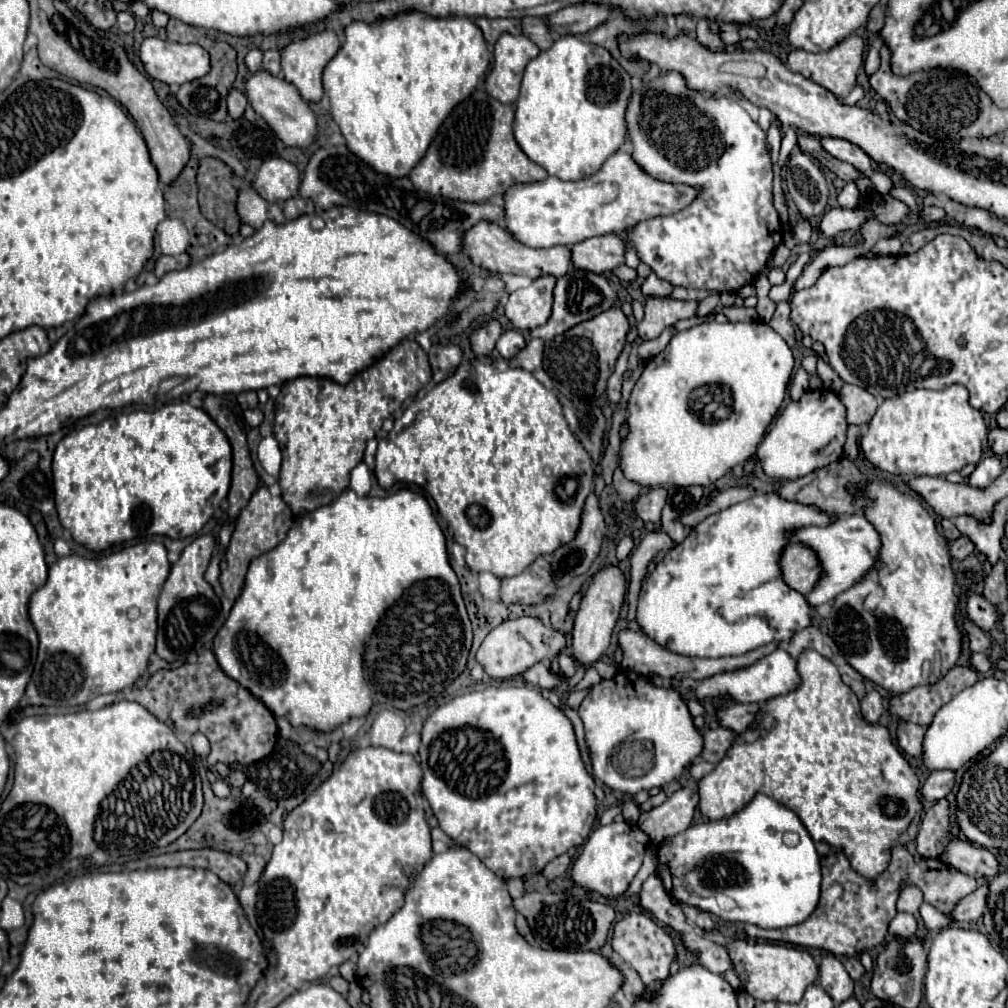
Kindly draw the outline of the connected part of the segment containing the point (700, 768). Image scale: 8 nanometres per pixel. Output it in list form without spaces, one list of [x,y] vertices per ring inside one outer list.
[[[698,758],[698,760],[694,760],[692,766],[690,766],[690,774],[692,774],[696,780],[700,780],[700,778],[704,778],[706,774],[710,774],[714,768],[716,768],[714,762],[706,762],[706,760]]]

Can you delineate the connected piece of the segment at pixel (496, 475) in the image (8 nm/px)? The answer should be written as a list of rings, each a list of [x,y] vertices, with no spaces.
[[[464,360],[460,365],[454,376],[430,388],[424,394],[424,398],[414,400],[412,406],[394,422],[392,432],[386,438],[382,438],[378,444],[374,474],[378,478],[378,484],[386,490],[392,488],[394,480],[398,480],[404,484],[416,484],[424,488],[428,494],[432,494],[432,500],[438,506],[440,516],[448,522],[448,526],[454,532],[454,540],[466,548],[468,568],[474,572],[492,572],[498,578],[506,578],[506,576],[520,574],[526,566],[530,566],[530,562],[534,562],[534,558],[542,554],[552,554],[562,544],[568,544],[576,538],[576,532],[580,528],[584,500],[592,492],[592,480],[594,480],[592,458],[570,432],[558,398],[550,390],[546,390],[530,372],[522,368],[496,368],[494,364],[480,362],[480,360]]]

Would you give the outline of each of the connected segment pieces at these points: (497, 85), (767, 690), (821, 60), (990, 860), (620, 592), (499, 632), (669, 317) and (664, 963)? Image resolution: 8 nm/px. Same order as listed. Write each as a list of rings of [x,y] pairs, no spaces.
[[[502,34],[494,46],[494,66],[486,78],[486,92],[502,104],[518,100],[526,64],[540,54],[540,48],[526,36]]]
[[[776,648],[772,654],[768,654],[766,658],[758,660],[754,666],[744,668],[744,670],[736,670],[736,672],[726,672],[726,674],[716,674],[714,678],[706,678],[702,680],[694,692],[698,698],[724,698],[728,696],[734,702],[740,704],[752,704],[752,702],[768,702],[770,698],[778,698],[784,696],[788,692],[794,692],[800,686],[800,674],[798,674],[798,662],[784,650],[784,648]]]
[[[850,34],[842,42],[838,42],[834,48],[826,52],[806,52],[806,50],[792,50],[788,56],[788,68],[792,72],[800,72],[802,76],[818,82],[820,86],[832,90],[838,98],[846,98],[848,92],[856,84],[858,70],[862,66],[862,56],[864,56],[864,40],[858,34]]]
[[[950,840],[950,844],[944,848],[944,854],[940,858],[948,866],[976,880],[984,880],[984,878],[990,880],[1000,872],[1000,862],[990,850],[982,846],[974,846],[964,840]]]
[[[610,564],[610,566],[600,568],[594,574],[594,578],[590,580],[590,584],[582,596],[580,610],[576,614],[574,630],[572,630],[572,654],[584,666],[592,666],[596,660],[600,660],[604,656],[606,648],[610,646],[612,630],[614,630],[614,624],[620,616],[626,588],[628,588],[628,580],[626,580],[626,574],[622,572],[622,568],[618,564]]]
[[[520,616],[516,620],[506,620],[500,626],[496,626],[486,636],[482,646],[478,648],[476,660],[484,666],[488,676],[504,680],[504,678],[514,678],[514,676],[524,674],[528,668],[532,668],[538,662],[556,658],[566,648],[568,648],[568,642],[566,642],[566,636],[562,632],[544,624],[540,618]]]
[[[650,296],[644,310],[646,310],[646,314],[644,314],[644,320],[638,324],[638,336],[642,340],[652,340],[652,338],[658,338],[666,326],[672,326],[674,322],[678,322],[682,318],[694,316],[696,302]]]
[[[632,912],[624,916],[620,922],[616,922],[612,932],[612,948],[622,956],[624,962],[628,962],[640,974],[646,986],[646,994],[650,998],[656,996],[666,978],[670,976],[670,964],[676,958],[676,946],[672,934],[668,934],[662,926],[652,922],[648,912]]]

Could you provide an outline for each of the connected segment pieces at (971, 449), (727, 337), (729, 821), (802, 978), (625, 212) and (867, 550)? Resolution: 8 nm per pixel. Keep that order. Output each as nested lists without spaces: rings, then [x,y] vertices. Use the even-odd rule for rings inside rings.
[[[954,384],[944,390],[912,390],[886,398],[860,438],[864,456],[880,470],[898,476],[946,476],[982,458],[986,424],[980,410],[968,404],[968,390]]]
[[[760,320],[736,324],[704,322],[684,332],[676,332],[670,344],[658,356],[646,362],[646,368],[630,394],[630,434],[620,448],[620,468],[624,476],[642,486],[710,486],[736,464],[742,464],[756,452],[766,434],[766,428],[784,402],[792,370],[794,356],[790,346],[776,330]],[[704,384],[718,384],[718,394],[722,392],[722,398],[726,398],[724,412],[728,412],[728,416],[704,422],[690,410],[686,398],[690,398],[690,392],[694,388],[700,388]]]
[[[756,794],[740,812],[706,824],[716,826],[710,836],[732,836],[732,842],[742,842],[742,850],[708,856],[702,866],[684,876],[684,882],[700,896],[726,894],[734,898],[740,910],[726,912],[724,920],[756,924],[760,928],[786,928],[802,924],[814,912],[820,898],[821,858],[794,812],[764,794]],[[720,824],[724,826],[722,834],[718,830]]]
[[[730,942],[728,954],[732,958],[734,970],[738,972],[746,992],[756,1000],[778,1000],[778,1002],[800,1002],[804,990],[820,978],[818,964],[806,950],[794,946],[770,944],[770,942]]]
[[[616,152],[590,178],[578,182],[564,182],[548,176],[542,182],[512,186],[506,194],[504,224],[516,240],[534,248],[574,246],[602,234],[622,234],[632,230],[638,222],[668,216],[684,210],[700,194],[700,188],[686,184],[670,184],[652,178],[632,158],[630,152]]]
[[[864,514],[836,518],[826,528],[818,528],[818,526],[800,528],[794,532],[794,538],[808,544],[818,554],[822,568],[826,570],[826,574],[822,576],[822,582],[818,582],[818,586],[806,596],[810,606],[820,606],[820,604],[832,602],[838,594],[842,594],[844,590],[848,590],[850,586],[860,582],[874,568],[876,558],[880,554],[880,534],[876,532],[876,528],[868,522],[868,518]]]

